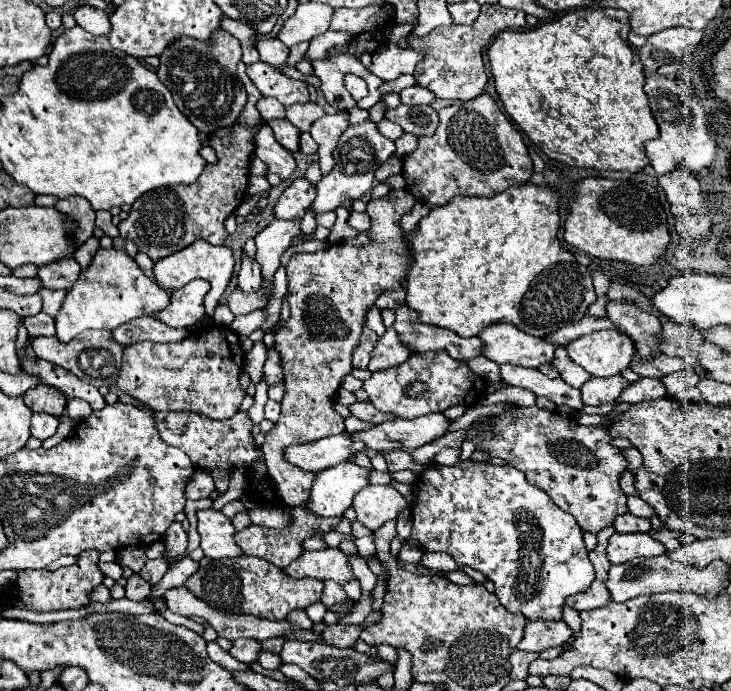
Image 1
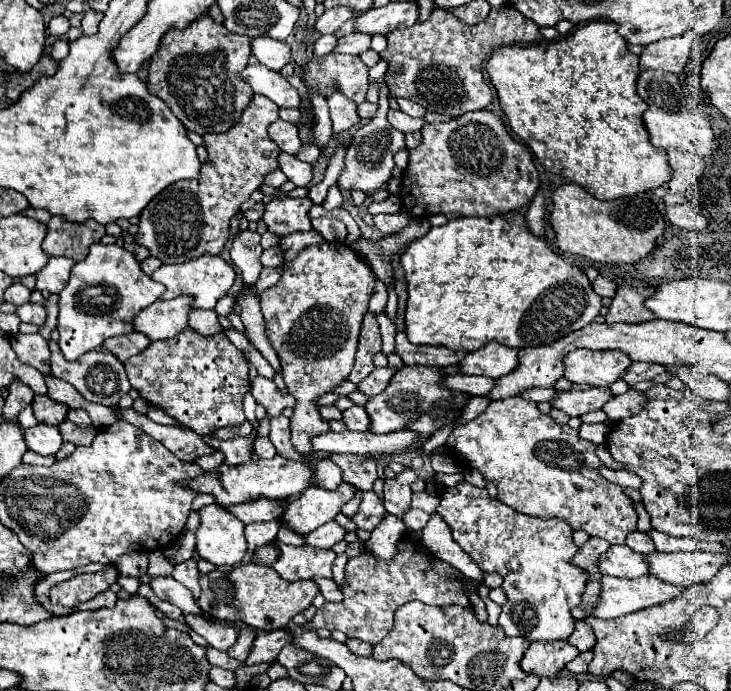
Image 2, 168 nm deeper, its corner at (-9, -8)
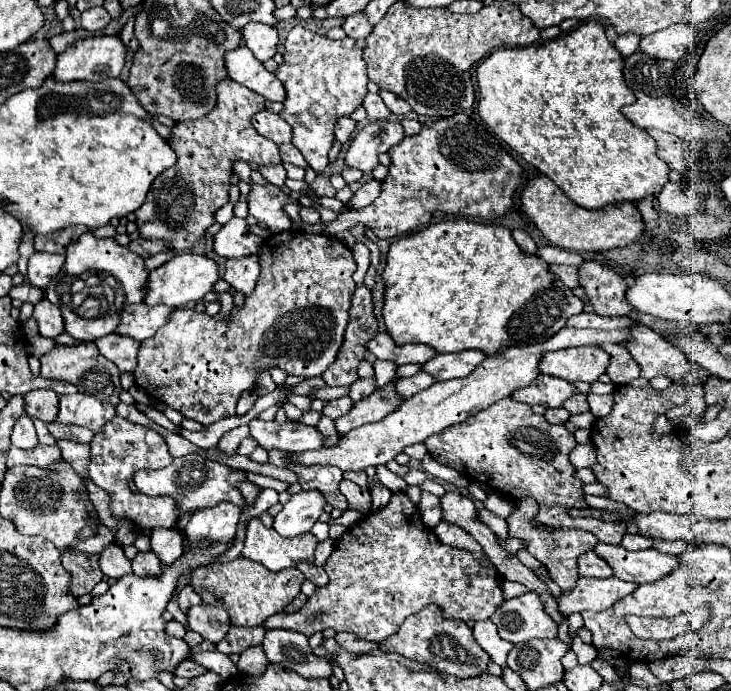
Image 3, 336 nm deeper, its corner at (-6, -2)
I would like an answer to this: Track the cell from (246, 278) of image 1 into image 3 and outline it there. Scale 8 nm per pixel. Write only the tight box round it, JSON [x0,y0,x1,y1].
[215,218,261,258]

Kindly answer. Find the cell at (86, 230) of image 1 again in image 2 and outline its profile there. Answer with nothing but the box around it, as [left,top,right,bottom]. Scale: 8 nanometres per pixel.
[42,216,106,260]

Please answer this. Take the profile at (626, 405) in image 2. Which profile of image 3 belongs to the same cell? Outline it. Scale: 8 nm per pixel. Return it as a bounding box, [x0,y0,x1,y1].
[587,392,613,418]

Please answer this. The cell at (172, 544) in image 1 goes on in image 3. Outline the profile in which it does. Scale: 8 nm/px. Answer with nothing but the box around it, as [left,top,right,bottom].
[177,584,201,612]

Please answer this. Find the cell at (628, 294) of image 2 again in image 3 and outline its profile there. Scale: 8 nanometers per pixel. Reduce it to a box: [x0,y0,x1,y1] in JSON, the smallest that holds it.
[579,262,635,316]

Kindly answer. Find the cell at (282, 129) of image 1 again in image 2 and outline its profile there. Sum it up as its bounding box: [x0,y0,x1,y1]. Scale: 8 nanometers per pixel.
[268,120,302,154]

